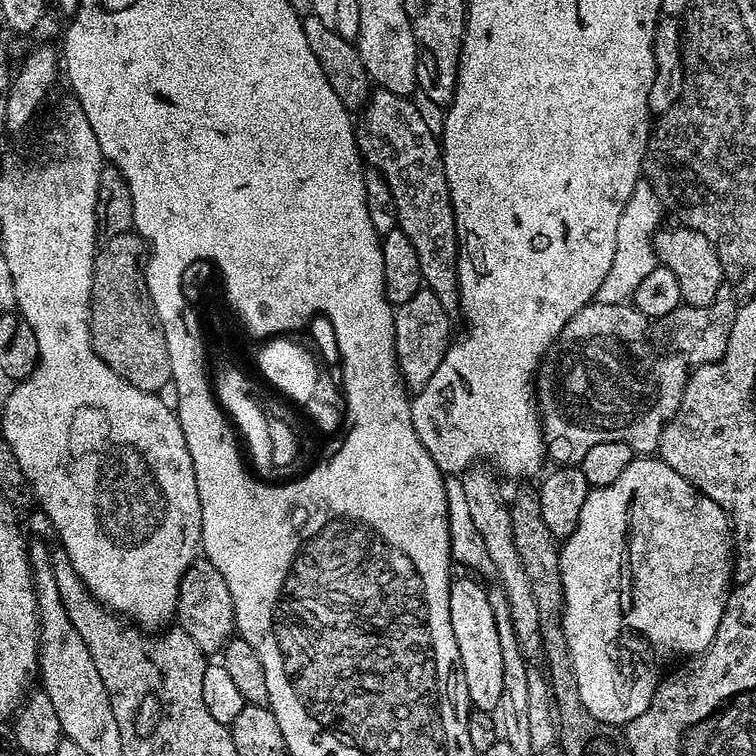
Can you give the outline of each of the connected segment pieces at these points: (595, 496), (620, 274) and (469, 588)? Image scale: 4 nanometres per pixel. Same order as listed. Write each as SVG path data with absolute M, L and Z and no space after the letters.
M634 458L630 462L630 466L626 466L626 470L622 470L618 482L589 491L574 534L567 536L560 548L560 573L564 591L566 646L570 646L570 658L574 666L574 674L578 678L578 690L582 693L582 702L586 705L586 710L590 710L590 714L594 714L594 718L607 724L623 726L629 724L634 718L638 718L638 714L642 714L642 710L646 710L646 706L650 706L650 698L654 698L654 690L660 684L665 669L675 665L681 658L700 655L701 652L708 649L710 642L714 642L714 634L722 622L724 603L728 600L730 585L734 579L732 525L727 512L720 508L718 502L697 492L694 485L686 482L686 478L682 478L682 474L678 474L678 470L670 470L670 466L666 466L664 460Z
M641 178L634 186L634 194L630 194L630 202L622 206L622 218L618 218L618 242L614 262L610 266L610 274L606 274L606 278L602 278L602 286L598 286L595 303L622 304L631 301L638 286L642 286L642 280L658 267L654 241L656 233L662 228L660 211L662 205L658 194L648 185L647 180Z
M464 576L453 579L450 586L450 630L454 630L454 642L458 642L458 654L462 670L466 674L468 703L473 709L495 713L503 688L503 662L494 610L490 606L489 589Z

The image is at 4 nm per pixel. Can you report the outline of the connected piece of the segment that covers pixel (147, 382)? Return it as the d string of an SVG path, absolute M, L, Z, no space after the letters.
M133 230L99 245L92 267L92 309L88 315L92 345L106 362L138 390L160 393L172 380L166 334L150 298L146 275L146 241Z

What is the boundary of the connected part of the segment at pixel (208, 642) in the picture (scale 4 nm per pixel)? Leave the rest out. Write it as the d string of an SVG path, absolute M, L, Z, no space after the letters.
M197 557L183 575L179 583L179 602L176 603L175 619L184 633L190 635L194 644L206 656L216 655L223 649L235 633L236 615L233 598L230 595L226 580L218 568L207 557Z

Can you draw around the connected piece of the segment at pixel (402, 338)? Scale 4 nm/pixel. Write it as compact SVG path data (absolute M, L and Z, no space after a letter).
M421 288L410 301L400 304L394 312L395 318L395 356L404 385L411 393L425 388L435 370L442 364L446 350L452 341L450 324L452 318L446 315L442 304L432 291Z

